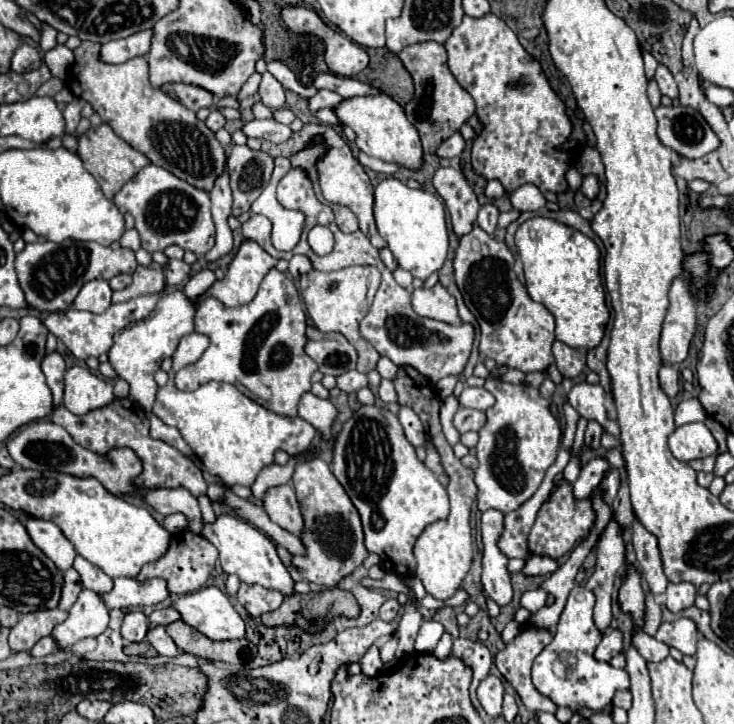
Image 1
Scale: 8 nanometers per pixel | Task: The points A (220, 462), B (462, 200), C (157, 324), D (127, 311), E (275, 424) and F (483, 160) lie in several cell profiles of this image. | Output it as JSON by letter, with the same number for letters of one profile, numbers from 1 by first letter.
{"A":1,"B":2,"C":3,"D":4,"E":1,"F":5}

